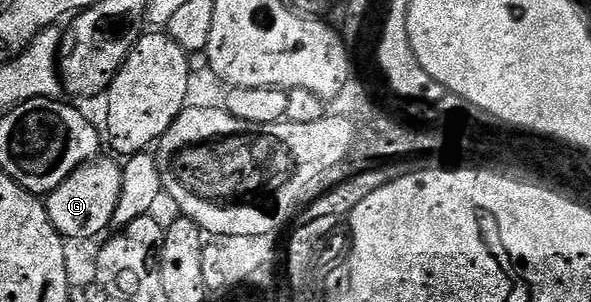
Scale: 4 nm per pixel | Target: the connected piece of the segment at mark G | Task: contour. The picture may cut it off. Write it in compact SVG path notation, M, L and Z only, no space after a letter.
M99 157L84 163L60 185L48 192L46 206L54 229L65 239L92 239L112 227L114 209L118 209L118 197L122 197L123 166L115 158Z

